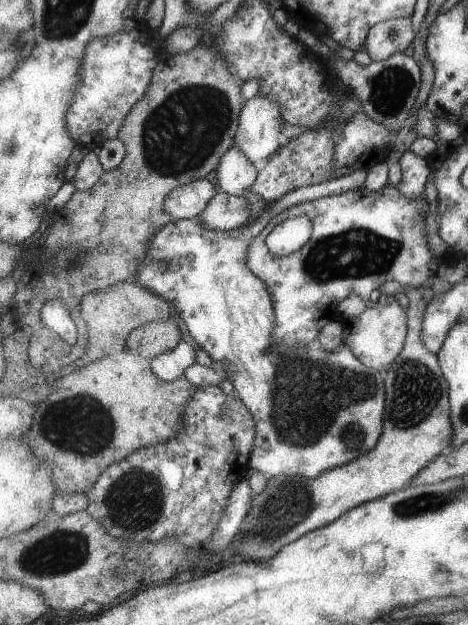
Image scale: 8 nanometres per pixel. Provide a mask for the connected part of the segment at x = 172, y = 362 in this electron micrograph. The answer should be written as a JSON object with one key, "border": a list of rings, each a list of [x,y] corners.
{"border":[[[181,342],[174,350],[164,352],[151,361],[154,374],[164,382],[174,382],[184,377],[186,370],[196,364],[196,348],[188,342]]]}

